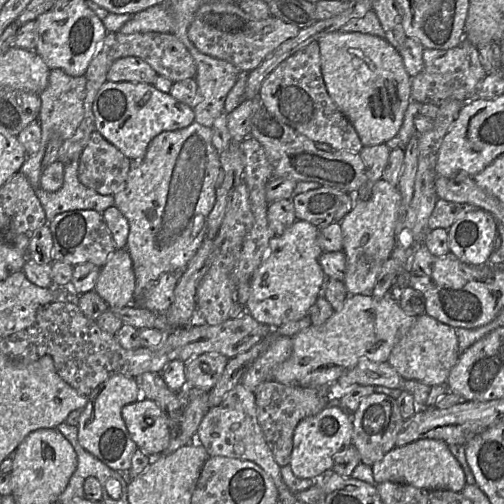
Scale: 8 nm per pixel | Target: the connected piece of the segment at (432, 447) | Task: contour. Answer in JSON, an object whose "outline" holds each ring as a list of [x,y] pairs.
{"outline":[[[420,439],[405,446],[394,447],[371,466],[376,484],[393,482],[408,484],[427,490],[451,490],[462,492],[467,484],[466,476],[458,460],[442,440]]]}

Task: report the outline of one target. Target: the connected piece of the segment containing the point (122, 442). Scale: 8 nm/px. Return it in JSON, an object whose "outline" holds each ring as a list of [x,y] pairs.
{"outline":[[[114,374],[99,384],[89,395],[77,425],[80,445],[110,468],[125,474],[138,448],[130,438],[121,416],[122,407],[142,397],[136,377]]]}

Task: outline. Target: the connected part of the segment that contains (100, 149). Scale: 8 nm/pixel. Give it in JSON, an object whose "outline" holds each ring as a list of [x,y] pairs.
{"outline":[[[94,131],[79,157],[78,178],[98,194],[114,195],[125,186],[130,161]]]}

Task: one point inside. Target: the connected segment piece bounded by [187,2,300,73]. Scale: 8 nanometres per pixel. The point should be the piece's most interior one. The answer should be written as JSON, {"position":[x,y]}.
{"position":[224,31]}

